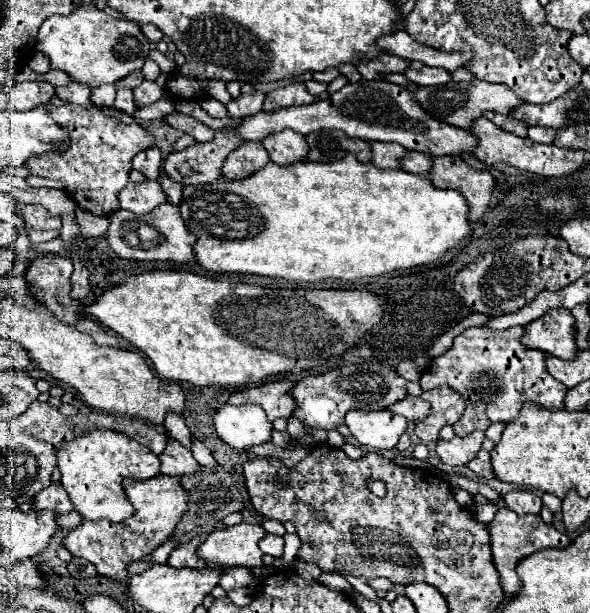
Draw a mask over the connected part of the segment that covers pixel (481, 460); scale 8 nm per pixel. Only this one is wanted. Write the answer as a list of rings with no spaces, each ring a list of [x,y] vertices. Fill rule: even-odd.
[[[486,439],[484,445],[482,445],[482,451],[476,455],[476,459],[472,459],[468,463],[468,469],[474,471],[480,479],[492,479],[494,477],[492,475],[492,465],[490,465],[490,451],[492,451],[492,447],[494,447],[494,443]]]

